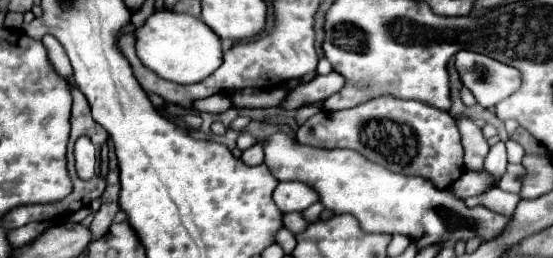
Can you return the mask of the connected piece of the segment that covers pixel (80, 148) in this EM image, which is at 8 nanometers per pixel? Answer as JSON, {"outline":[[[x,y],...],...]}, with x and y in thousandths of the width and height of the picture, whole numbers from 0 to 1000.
{"outline":[[[156,531],[141,539],[141,554],[134,570],[134,609],[137,609],[137,663],[141,663],[141,678],[152,702],[166,694],[174,632],[170,632],[170,562],[163,554],[163,539],[156,539]]]}

